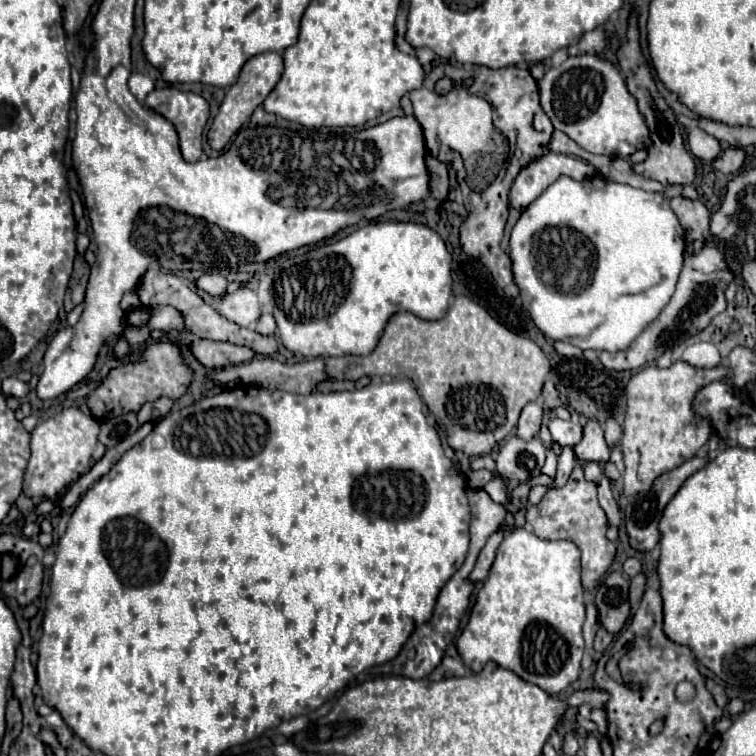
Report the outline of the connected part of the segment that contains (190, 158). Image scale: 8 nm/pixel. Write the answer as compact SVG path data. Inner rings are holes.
M163 88L153 90L145 98L145 104L175 124L183 158L187 162L197 162L203 152L201 136L209 118L207 102L193 92Z

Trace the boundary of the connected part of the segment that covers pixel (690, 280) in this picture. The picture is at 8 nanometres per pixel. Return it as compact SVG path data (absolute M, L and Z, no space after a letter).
M713 242L709 246L703 246L699 252L685 256L683 272L679 276L675 294L671 296L669 304L661 310L661 314L637 336L637 340L623 352L601 352L599 360L609 370L635 370L641 366L647 366L649 362L655 362L665 350L669 350L673 344L687 340L689 336L699 334L719 312L725 310L725 288L731 284L733 272L729 270L725 262L725 244Z

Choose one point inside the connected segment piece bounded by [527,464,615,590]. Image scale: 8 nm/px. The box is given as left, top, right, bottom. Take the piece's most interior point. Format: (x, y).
(571, 512)

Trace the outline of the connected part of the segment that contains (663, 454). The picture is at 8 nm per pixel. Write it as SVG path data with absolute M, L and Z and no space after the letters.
M675 362L669 368L647 366L627 384L627 414L623 422L623 494L639 494L653 488L653 482L693 458L709 440L709 422L693 416L691 400L699 388L727 376L727 368L703 370L687 362Z

